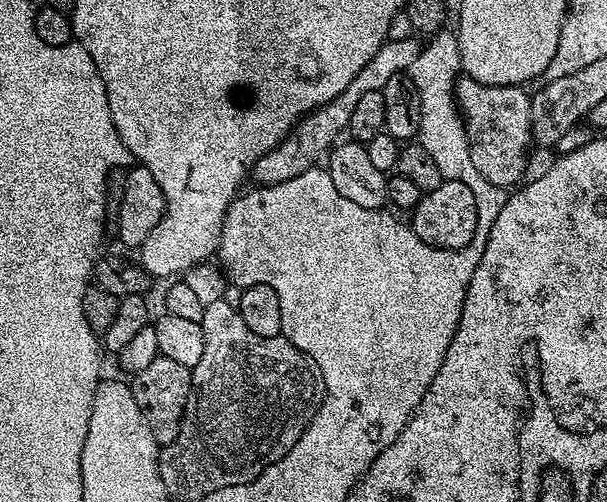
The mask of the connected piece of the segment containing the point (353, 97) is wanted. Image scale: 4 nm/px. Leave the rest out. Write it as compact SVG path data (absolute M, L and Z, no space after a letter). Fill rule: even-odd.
M417 39L408 40L387 40L372 54L372 62L352 78L352 82L339 96L320 106L315 112L309 112L295 124L294 129L276 145L268 154L264 154L254 163L252 169L252 180L255 185L265 186L267 184L279 184L288 182L288 178L296 178L296 174L304 174L304 170L315 167L318 160L327 155L335 147L338 135L345 133L350 126L352 110L356 102L369 92L381 92L384 86L388 86L388 78L396 78L409 73L412 62L416 62L420 49Z

